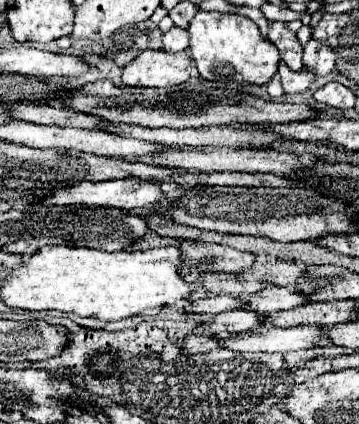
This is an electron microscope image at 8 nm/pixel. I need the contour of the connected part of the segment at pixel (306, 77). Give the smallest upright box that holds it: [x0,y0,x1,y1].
[279,62,315,94]

